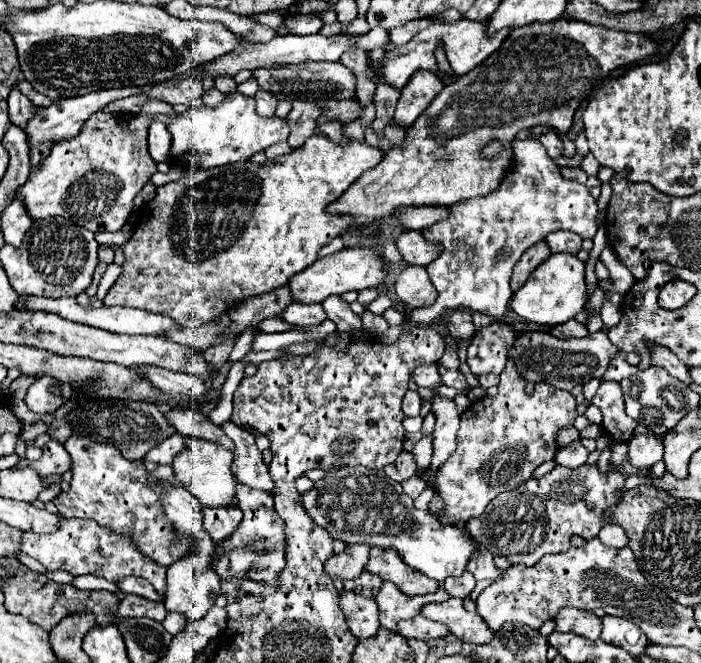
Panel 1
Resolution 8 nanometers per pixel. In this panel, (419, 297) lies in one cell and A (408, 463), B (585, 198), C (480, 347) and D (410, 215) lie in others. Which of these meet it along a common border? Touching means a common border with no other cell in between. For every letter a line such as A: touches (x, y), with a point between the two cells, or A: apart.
A: apart
B: touches (434, 289)
C: apart
D: apart

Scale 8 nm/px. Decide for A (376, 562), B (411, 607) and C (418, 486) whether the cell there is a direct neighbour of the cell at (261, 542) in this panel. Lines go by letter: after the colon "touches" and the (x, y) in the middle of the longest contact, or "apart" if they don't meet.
A: apart
B: apart
C: apart

